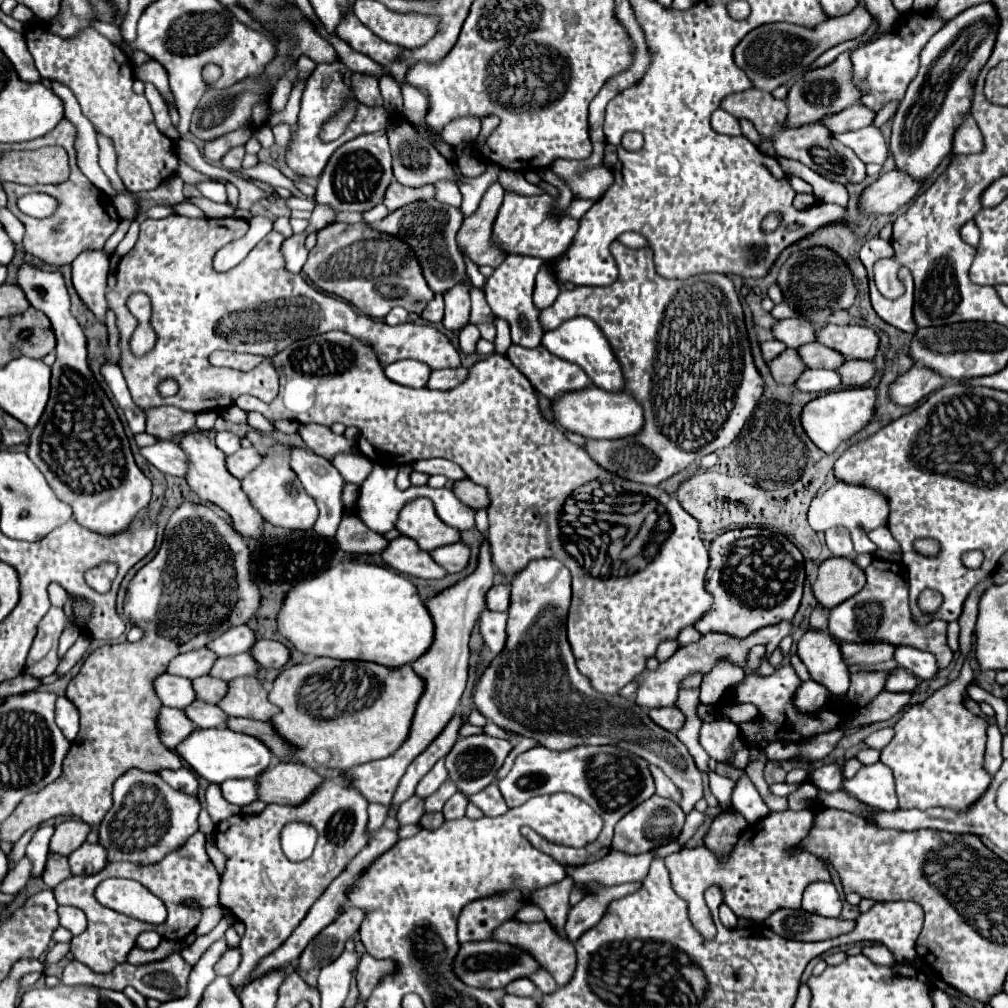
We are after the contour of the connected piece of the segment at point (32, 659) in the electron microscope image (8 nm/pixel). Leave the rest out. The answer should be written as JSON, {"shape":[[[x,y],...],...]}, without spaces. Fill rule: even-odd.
{"shape":[[[52,606],[48,614],[42,618],[42,622],[38,624],[38,634],[26,658],[26,668],[24,668],[26,674],[34,678],[44,678],[44,676],[54,674],[58,666],[56,648],[58,648],[59,638],[66,624],[68,620],[62,608]]]}

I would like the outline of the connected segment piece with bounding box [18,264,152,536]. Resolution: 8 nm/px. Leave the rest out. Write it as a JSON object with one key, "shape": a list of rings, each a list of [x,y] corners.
{"shape":[[[22,264],[18,268],[18,286],[30,306],[50,318],[56,334],[50,400],[40,422],[30,432],[28,456],[46,476],[58,500],[72,506],[78,524],[100,536],[116,536],[148,506],[152,484],[136,466],[122,422],[88,368],[86,336],[70,314],[70,296],[62,272],[46,272],[32,264]]]}

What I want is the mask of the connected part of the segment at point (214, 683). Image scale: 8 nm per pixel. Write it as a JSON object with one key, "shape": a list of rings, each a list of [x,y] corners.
{"shape":[[[202,676],[192,680],[194,684],[194,694],[198,700],[206,700],[208,704],[216,704],[224,694],[226,694],[226,682],[212,678],[212,676]]]}

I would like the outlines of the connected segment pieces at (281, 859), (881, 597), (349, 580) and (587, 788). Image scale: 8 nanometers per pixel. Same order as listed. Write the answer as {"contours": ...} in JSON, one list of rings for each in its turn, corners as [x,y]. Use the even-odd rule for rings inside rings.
{"contours":[[[[340,774],[340,776],[334,776],[334,778],[324,778],[322,780],[322,784],[314,790],[314,796],[308,796],[302,804],[298,804],[298,806],[286,806],[286,804],[266,804],[266,808],[260,812],[260,814],[252,814],[252,816],[248,816],[248,814],[236,814],[236,816],[230,816],[230,818],[226,818],[226,820],[222,820],[218,826],[216,826],[216,832],[218,832],[218,836],[214,834],[214,838],[216,838],[216,846],[220,848],[220,852],[224,852],[224,856],[226,856],[226,872],[224,872],[224,876],[222,876],[222,886],[220,886],[220,904],[222,906],[226,906],[226,908],[230,908],[230,912],[238,918],[238,920],[242,920],[244,924],[246,924],[246,934],[242,936],[242,940],[240,940],[240,952],[244,952],[242,954],[242,962],[240,962],[240,966],[238,966],[238,970],[230,976],[230,986],[238,992],[238,990],[242,990],[244,986],[246,986],[246,980],[250,978],[250,972],[254,972],[254,968],[258,968],[258,964],[262,962],[262,956],[270,956],[270,952],[274,952],[274,950],[278,950],[288,938],[290,938],[290,934],[294,932],[294,928],[302,922],[302,918],[306,916],[306,912],[312,908],[312,904],[314,904],[314,900],[318,900],[318,896],[322,896],[322,892],[328,888],[328,884],[350,864],[350,860],[364,848],[364,844],[370,840],[370,834],[368,834],[368,812],[366,812],[366,808],[368,808],[368,802],[366,802],[366,798],[350,784],[350,780],[348,780],[348,776],[346,774]],[[294,818],[300,818],[300,820],[312,820],[312,824],[316,826],[316,830],[318,830],[318,844],[316,844],[316,848],[314,848],[314,854],[308,858],[308,860],[302,860],[302,862],[290,862],[286,856],[284,856],[284,852],[282,852],[282,848],[280,848],[280,830],[282,830],[282,826],[284,824],[288,824],[288,822],[294,822]]],[[[874,560],[866,568],[866,586],[856,596],[832,608],[830,618],[828,618],[828,628],[838,640],[906,644],[906,646],[934,654],[938,670],[944,670],[952,660],[952,650],[946,644],[947,625],[947,622],[936,619],[920,626],[912,620],[912,612],[908,606],[906,568],[902,562],[898,564],[898,562],[888,562],[888,560],[886,562]]],[[[341,562],[338,566],[298,582],[286,592],[282,608],[278,612],[278,632],[294,644],[294,648],[306,656],[328,656],[336,660],[368,660],[384,666],[402,666],[414,662],[424,654],[434,636],[432,618],[420,600],[416,588],[400,574],[372,563]]],[[[534,746],[516,756],[512,770],[504,780],[498,782],[500,792],[508,804],[508,808],[522,806],[526,800],[538,794],[554,794],[554,792],[570,792],[590,804],[604,820],[604,828],[600,836],[582,848],[568,848],[562,844],[550,844],[546,838],[538,836],[532,828],[524,826],[522,836],[544,854],[550,854],[562,866],[576,866],[576,864],[590,864],[604,858],[610,852],[612,832],[616,822],[626,816],[634,806],[646,802],[654,794],[654,778],[646,760],[628,754],[616,746],[580,746],[566,752],[548,750],[544,746]]]]}

